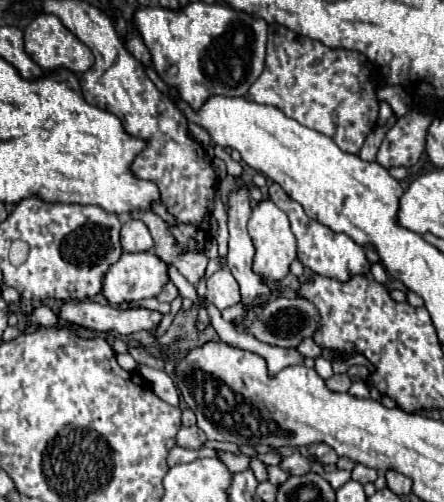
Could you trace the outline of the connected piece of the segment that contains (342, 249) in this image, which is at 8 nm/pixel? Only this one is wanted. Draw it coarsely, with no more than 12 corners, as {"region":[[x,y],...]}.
{"region":[[277,183],[269,197],[287,213],[297,259],[347,281],[369,273],[363,247],[309,219]]}

